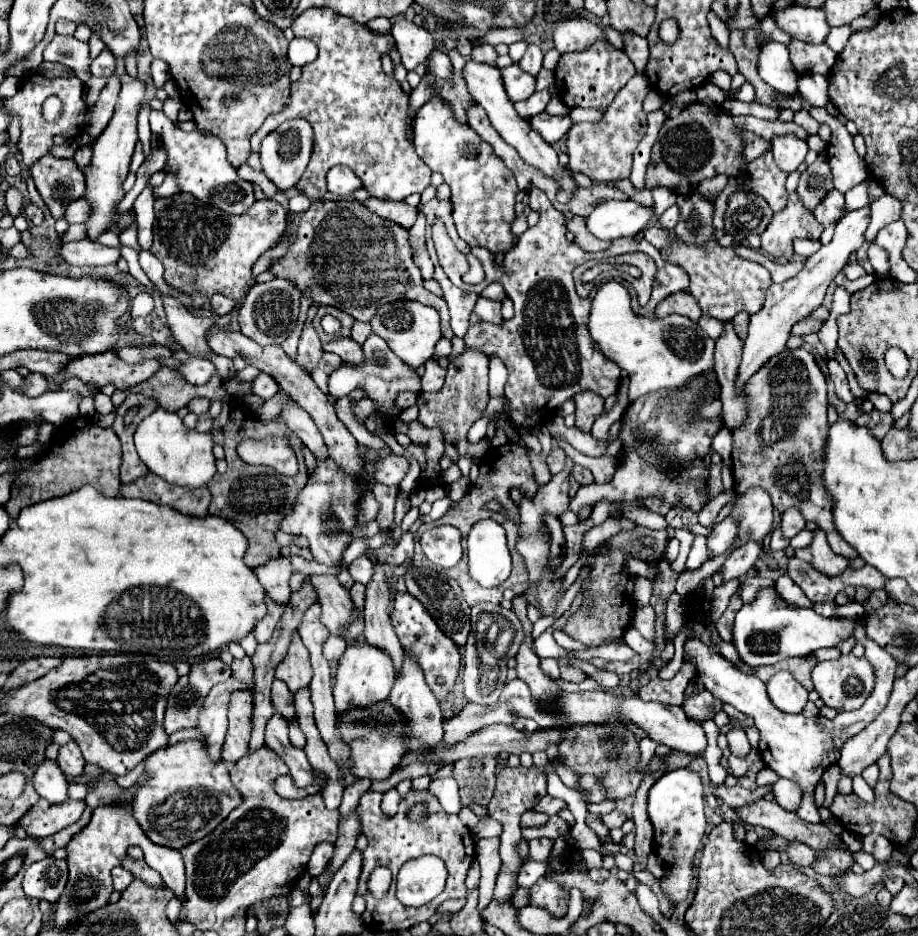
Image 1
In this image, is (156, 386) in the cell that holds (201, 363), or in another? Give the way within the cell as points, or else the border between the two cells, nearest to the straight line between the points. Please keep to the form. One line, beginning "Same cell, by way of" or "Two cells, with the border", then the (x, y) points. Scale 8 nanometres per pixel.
Two cells, with the border (177, 372), (178, 374), (183, 375), (185, 381), (188, 381), (190, 384), (196, 386), (207, 384), (212, 379), (212, 376), (216, 374)

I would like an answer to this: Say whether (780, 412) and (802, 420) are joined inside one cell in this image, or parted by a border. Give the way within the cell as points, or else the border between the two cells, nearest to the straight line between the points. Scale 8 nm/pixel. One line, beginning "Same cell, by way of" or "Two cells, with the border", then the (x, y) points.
Same cell, by way of (790, 420)

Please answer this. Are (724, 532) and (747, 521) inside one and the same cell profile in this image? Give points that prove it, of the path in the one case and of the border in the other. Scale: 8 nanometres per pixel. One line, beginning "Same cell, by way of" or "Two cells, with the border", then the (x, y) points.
Two cells, with the border (727, 517), (733, 518), (737, 522), (737, 536), (736, 539), (733, 541), (732, 546)

